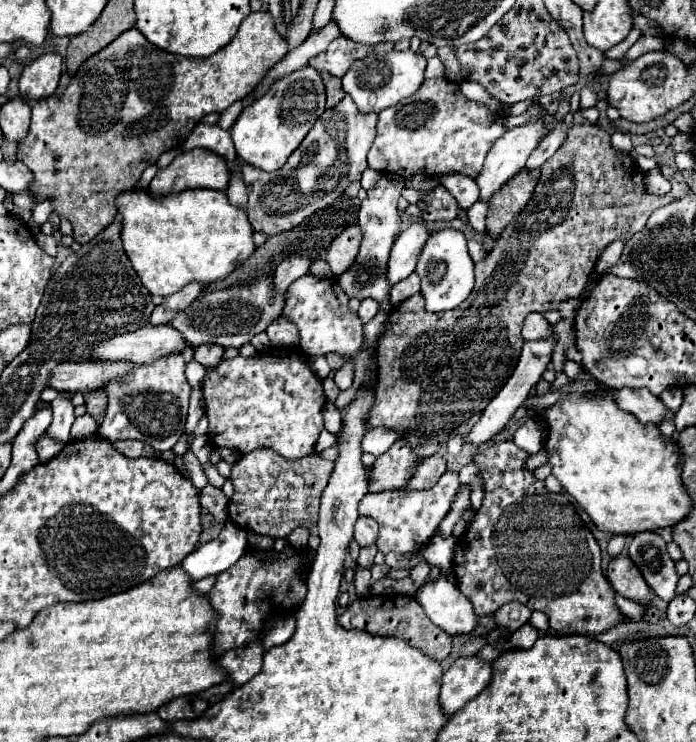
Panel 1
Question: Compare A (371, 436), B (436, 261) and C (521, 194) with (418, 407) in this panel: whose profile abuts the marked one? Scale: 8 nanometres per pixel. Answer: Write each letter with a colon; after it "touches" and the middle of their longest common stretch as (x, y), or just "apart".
A: touches (390, 428)
B: touches (453, 307)
C: touches (521, 209)

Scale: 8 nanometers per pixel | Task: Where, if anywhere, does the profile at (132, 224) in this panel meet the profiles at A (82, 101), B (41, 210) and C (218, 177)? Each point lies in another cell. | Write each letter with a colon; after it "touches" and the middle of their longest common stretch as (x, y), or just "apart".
A: touches (117, 195)
B: apart
C: touches (183, 191)

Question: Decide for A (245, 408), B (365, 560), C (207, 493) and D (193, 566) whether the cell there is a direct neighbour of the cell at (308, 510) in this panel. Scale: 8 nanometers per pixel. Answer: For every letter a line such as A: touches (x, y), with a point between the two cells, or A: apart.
A: touches (277, 453)
B: apart
C: touches (227, 509)
D: touches (238, 525)

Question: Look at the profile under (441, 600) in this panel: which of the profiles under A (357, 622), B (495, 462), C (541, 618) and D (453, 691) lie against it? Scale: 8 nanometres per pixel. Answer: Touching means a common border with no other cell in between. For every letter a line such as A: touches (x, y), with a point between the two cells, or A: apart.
A: touches (430, 618)
B: touches (467, 598)
C: apart
D: apart

